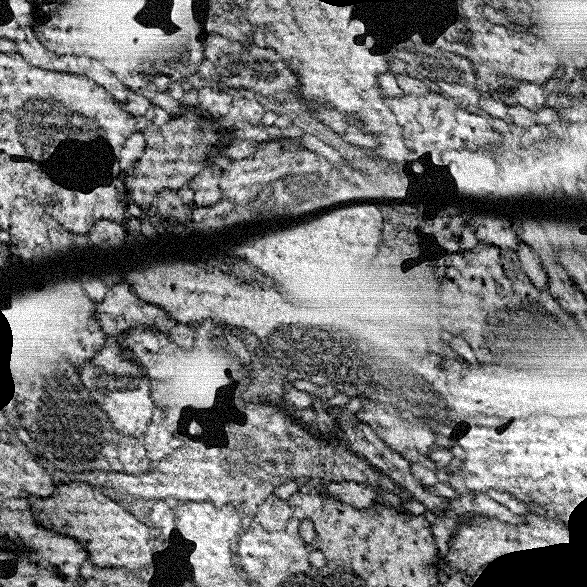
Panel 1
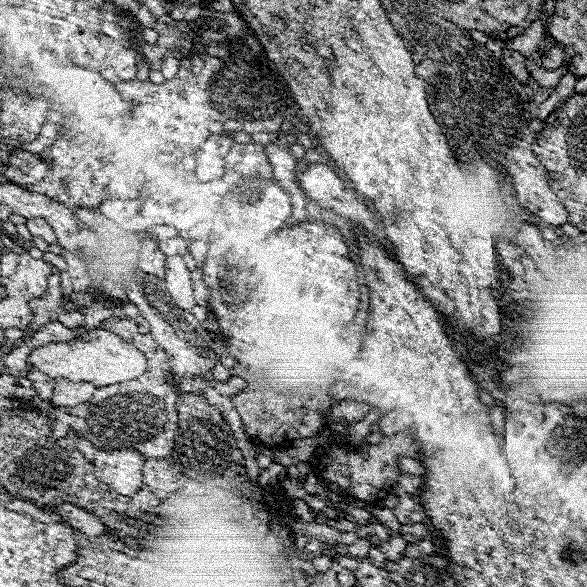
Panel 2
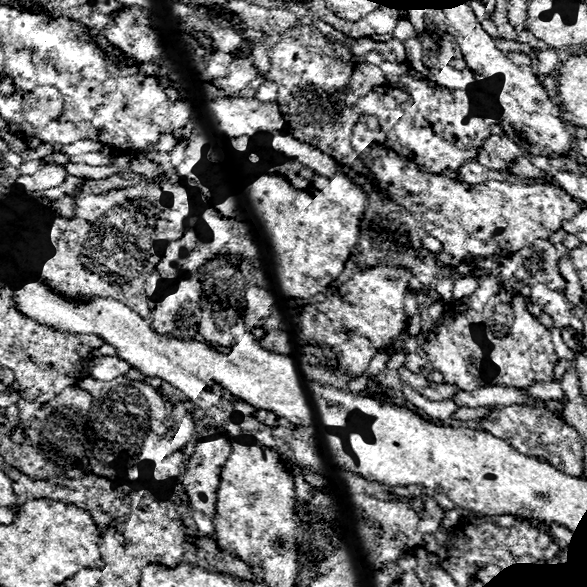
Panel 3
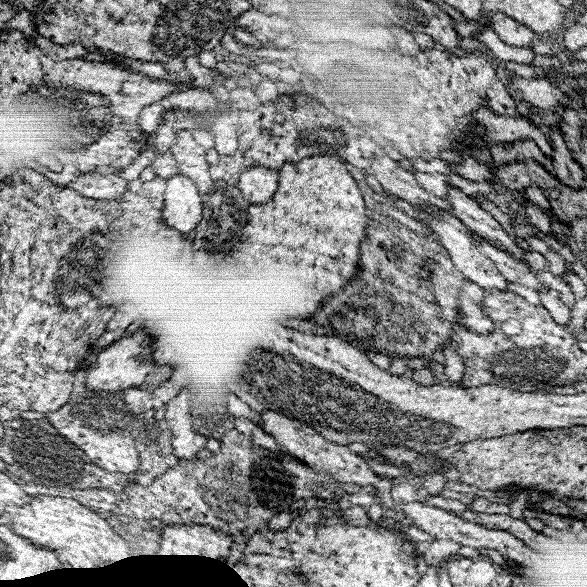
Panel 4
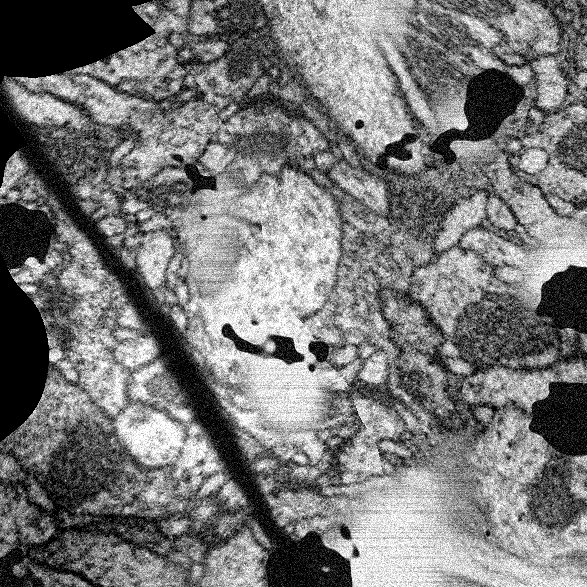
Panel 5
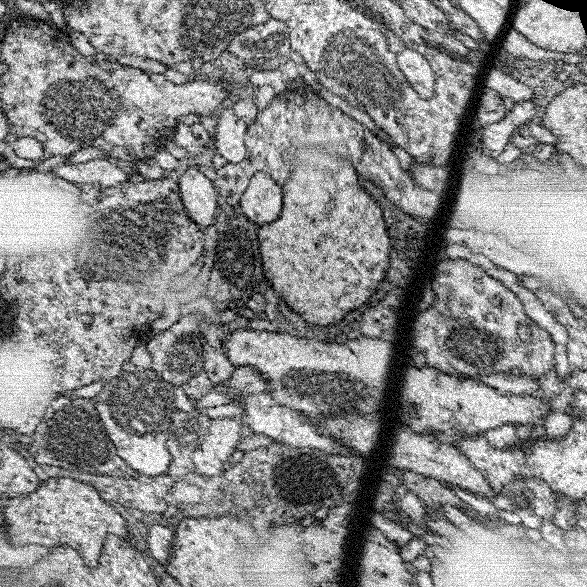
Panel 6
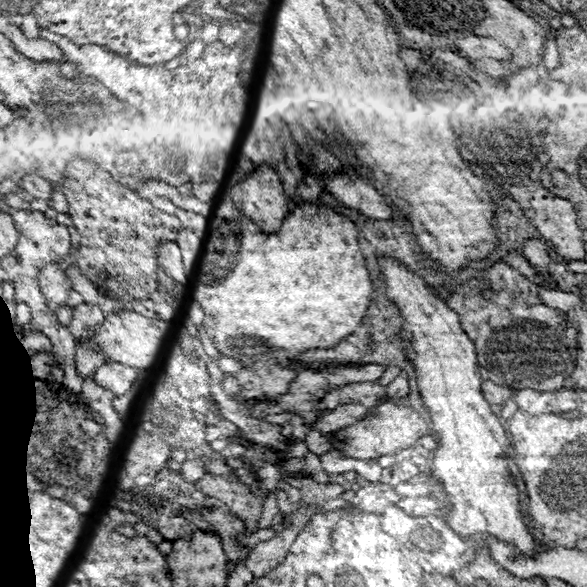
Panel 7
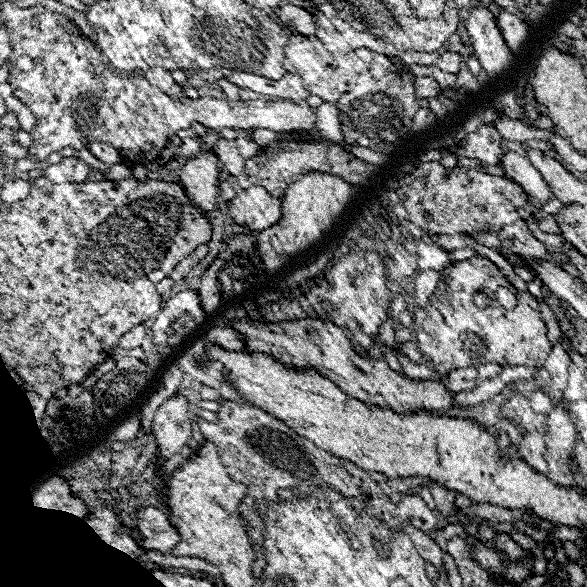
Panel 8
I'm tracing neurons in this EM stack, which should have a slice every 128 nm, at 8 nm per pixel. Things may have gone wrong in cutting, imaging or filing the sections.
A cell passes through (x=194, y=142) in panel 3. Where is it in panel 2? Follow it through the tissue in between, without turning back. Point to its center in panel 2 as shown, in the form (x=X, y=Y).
(x=178, y=277)

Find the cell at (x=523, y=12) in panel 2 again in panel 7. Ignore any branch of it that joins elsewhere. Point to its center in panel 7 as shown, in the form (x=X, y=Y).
(x=472, y=47)

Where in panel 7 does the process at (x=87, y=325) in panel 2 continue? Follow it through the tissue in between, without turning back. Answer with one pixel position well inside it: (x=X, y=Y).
(x=147, y=308)

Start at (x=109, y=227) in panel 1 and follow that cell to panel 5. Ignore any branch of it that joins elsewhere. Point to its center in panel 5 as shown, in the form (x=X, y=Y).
(x=111, y=226)

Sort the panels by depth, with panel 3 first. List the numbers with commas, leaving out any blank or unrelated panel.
3, 8, 6, 4, 1, 5, 7, 2

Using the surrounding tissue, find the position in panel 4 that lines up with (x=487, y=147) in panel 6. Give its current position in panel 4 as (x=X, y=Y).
(x=525, y=175)

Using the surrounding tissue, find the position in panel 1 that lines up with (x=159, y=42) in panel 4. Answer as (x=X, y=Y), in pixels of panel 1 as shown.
(x=146, y=72)

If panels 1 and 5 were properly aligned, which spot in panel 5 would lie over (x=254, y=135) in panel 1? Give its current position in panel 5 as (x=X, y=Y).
(x=247, y=86)

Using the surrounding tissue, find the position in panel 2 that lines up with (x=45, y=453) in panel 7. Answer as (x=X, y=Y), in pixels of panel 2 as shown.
(x=18, y=464)

